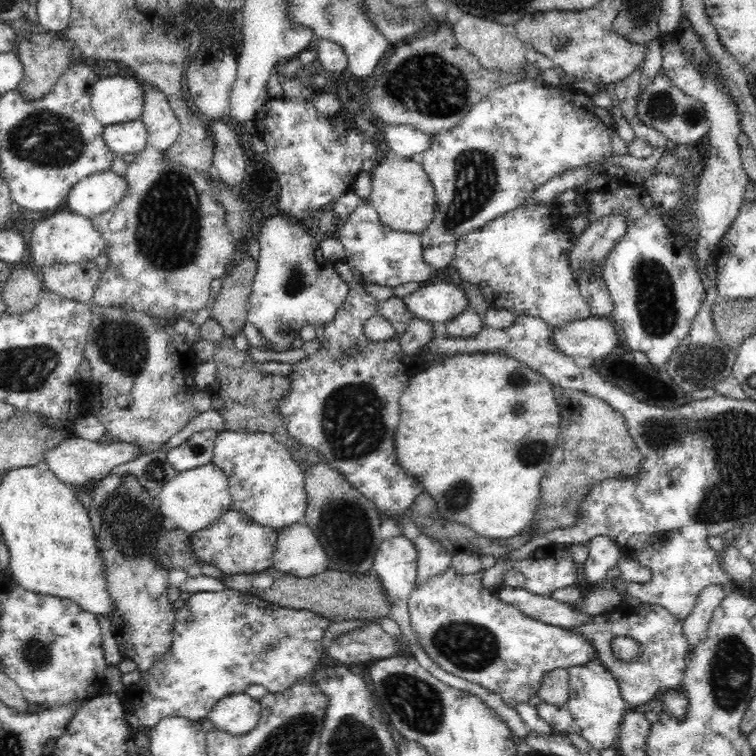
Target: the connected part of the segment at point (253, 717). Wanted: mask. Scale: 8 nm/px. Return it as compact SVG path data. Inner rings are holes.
M246 691L224 695L214 703L207 716L216 730L235 736L248 734L258 726L261 717L261 703Z

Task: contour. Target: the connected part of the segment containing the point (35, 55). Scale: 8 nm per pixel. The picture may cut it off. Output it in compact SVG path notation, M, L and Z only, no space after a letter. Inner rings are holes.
M33 30L30 36L22 38L16 44L18 59L24 65L23 78L19 82L18 89L26 98L37 99L52 90L55 82L64 74L64 71L72 64L72 46L75 42L62 40L54 31Z

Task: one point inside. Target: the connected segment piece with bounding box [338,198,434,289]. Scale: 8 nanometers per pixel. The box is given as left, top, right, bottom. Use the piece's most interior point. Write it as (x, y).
(375, 254)

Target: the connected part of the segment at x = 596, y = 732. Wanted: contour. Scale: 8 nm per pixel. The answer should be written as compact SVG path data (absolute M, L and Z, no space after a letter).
M596 660L570 667L569 675L568 700L560 706L540 704L537 706L538 714L558 735L576 734L598 751L614 746L621 736L622 718L625 718L627 708L617 678Z

